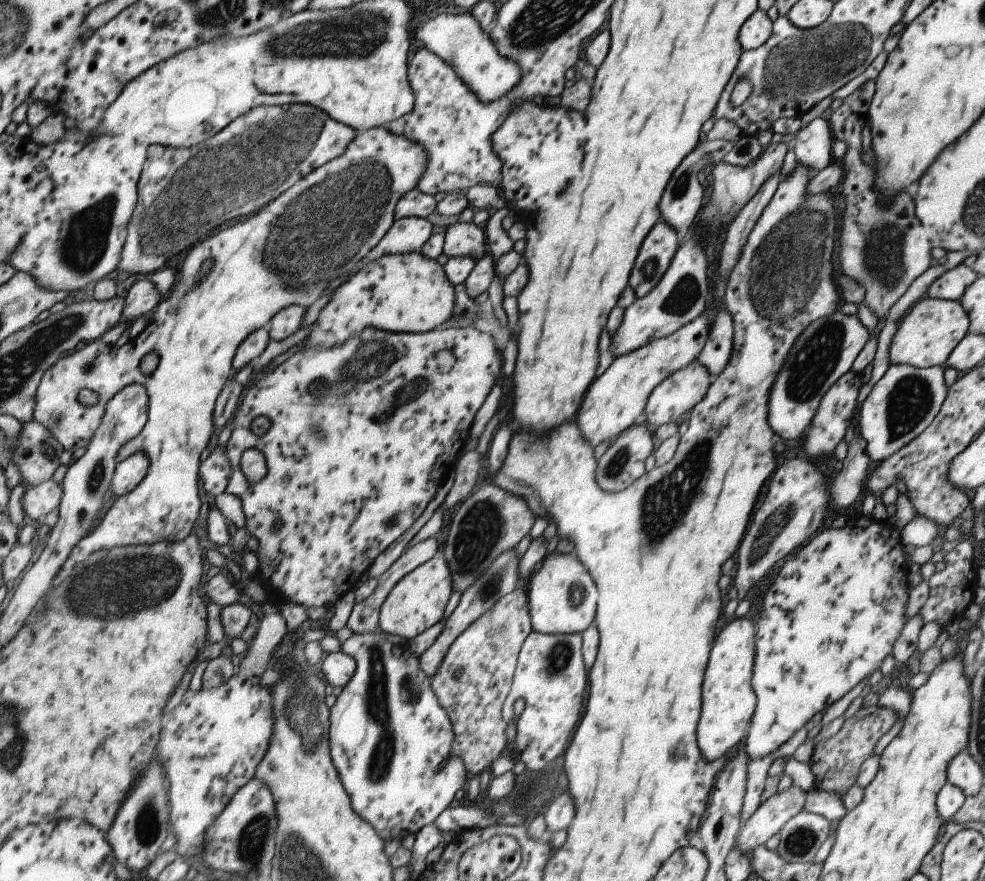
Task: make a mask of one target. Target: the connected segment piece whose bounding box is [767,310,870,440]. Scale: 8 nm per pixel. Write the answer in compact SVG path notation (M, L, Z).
M839 310L827 318L811 322L811 326L803 330L771 386L767 422L775 434L779 434L783 440L805 436L821 397L842 374L850 370L851 363L865 346L869 335L855 315L846 315Z

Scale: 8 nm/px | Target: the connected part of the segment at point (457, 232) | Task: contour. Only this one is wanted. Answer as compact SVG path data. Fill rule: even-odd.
M472 221L453 223L444 229L442 253L449 257L471 255L476 262L487 253L483 226Z

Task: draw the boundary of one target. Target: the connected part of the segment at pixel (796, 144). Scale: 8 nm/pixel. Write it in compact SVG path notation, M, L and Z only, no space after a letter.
M820 116L794 134L791 147L797 162L810 168L810 174L815 174L833 161L832 142L828 121Z

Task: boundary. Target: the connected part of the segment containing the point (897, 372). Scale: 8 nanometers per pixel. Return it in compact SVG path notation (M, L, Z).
M889 364L873 384L859 410L860 435L873 462L881 462L923 432L940 409L948 387L943 381L944 366L917 368L910 364Z

